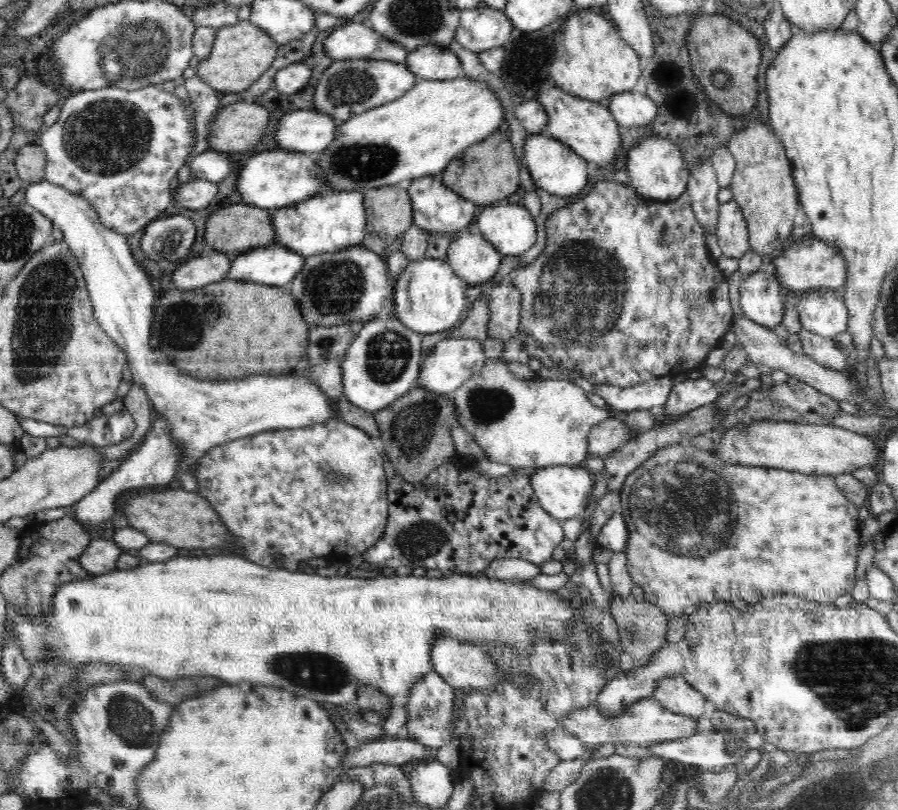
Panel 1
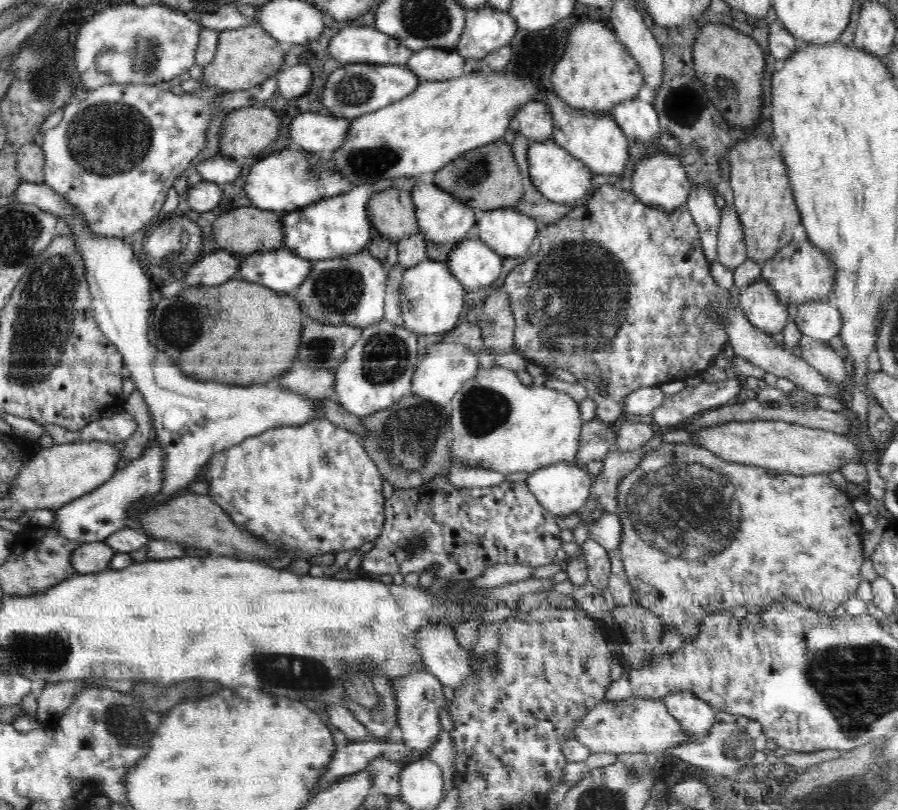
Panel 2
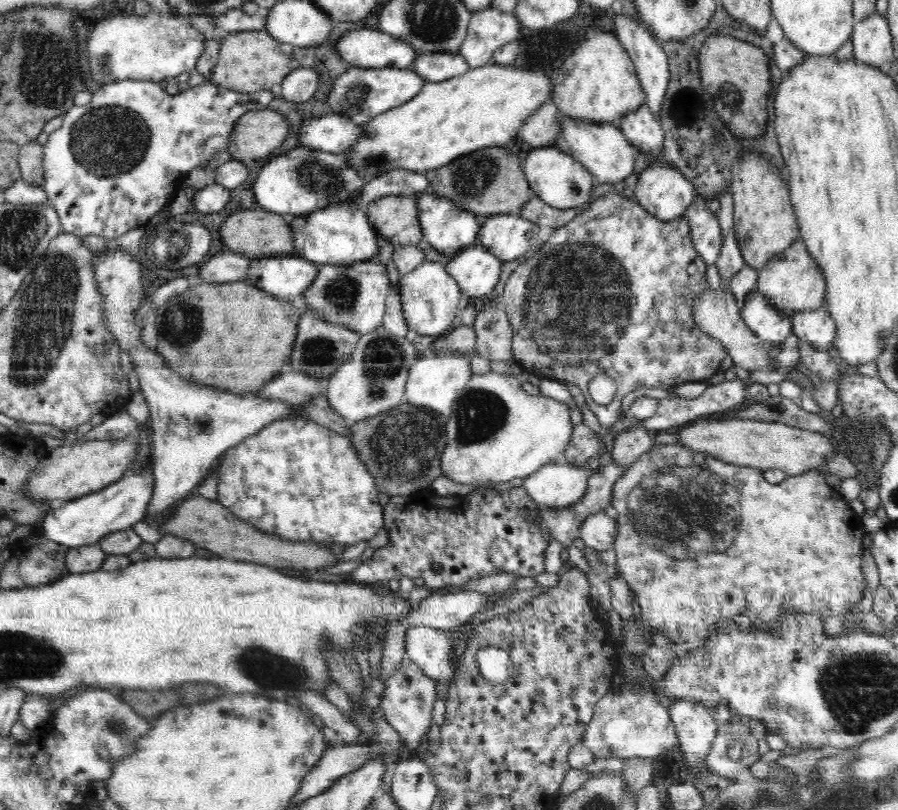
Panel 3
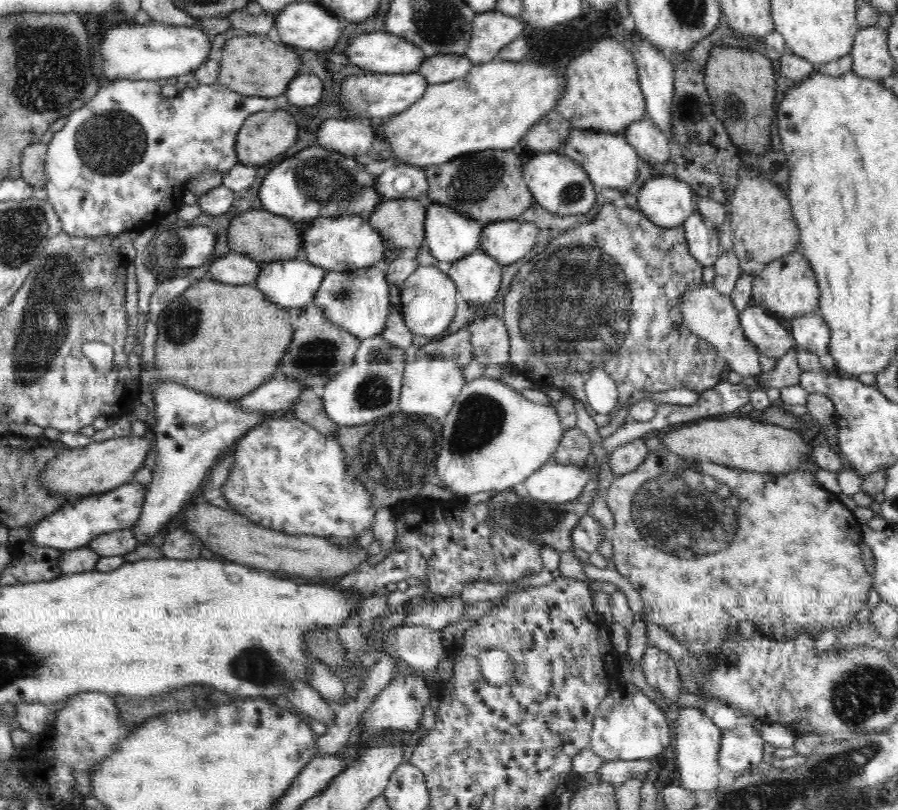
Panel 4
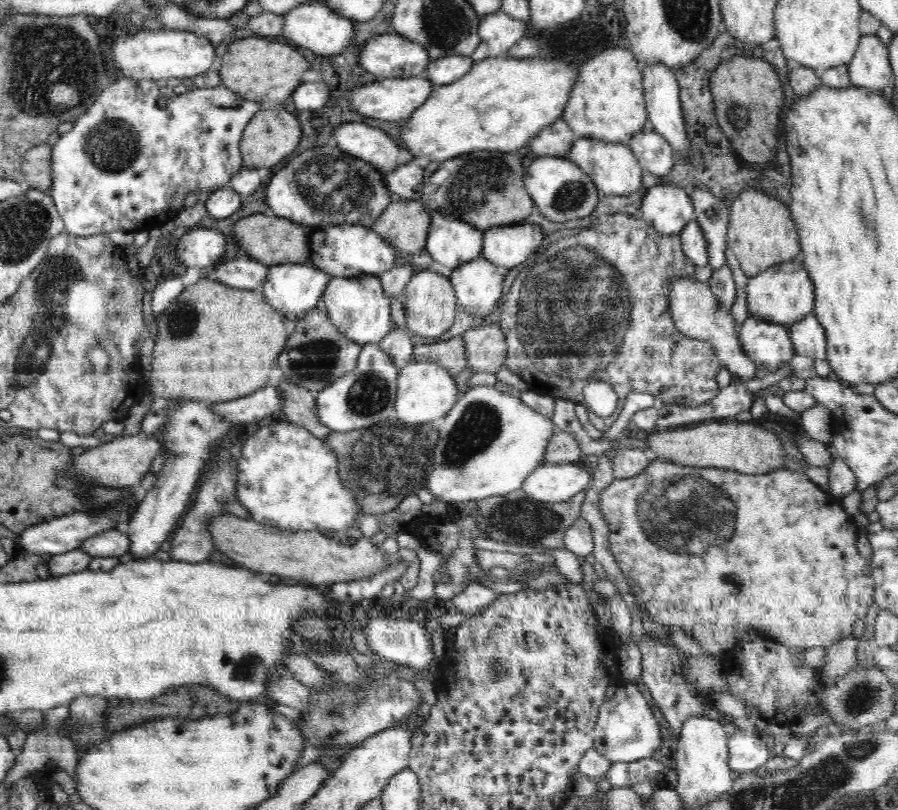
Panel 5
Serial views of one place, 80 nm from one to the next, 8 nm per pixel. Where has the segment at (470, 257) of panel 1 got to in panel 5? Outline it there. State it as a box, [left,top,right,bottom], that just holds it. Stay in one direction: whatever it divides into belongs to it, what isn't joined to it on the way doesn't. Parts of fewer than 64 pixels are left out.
[449,253,506,318]

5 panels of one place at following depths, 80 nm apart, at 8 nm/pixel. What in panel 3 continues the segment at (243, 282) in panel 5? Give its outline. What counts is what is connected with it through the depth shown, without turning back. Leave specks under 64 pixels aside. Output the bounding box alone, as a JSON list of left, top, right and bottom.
[196,251,250,283]

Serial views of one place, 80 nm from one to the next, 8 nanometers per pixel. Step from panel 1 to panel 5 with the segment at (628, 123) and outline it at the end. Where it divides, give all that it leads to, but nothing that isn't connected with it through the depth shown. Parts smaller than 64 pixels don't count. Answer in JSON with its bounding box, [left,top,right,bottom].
[628,127,674,176]

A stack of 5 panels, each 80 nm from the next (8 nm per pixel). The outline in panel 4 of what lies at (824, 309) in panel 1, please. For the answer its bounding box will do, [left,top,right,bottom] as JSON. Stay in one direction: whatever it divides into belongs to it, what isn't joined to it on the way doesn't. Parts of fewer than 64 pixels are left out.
[789,308,830,357]

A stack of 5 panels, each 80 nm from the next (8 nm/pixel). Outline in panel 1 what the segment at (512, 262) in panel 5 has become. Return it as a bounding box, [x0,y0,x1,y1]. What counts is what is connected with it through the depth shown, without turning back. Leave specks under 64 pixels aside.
[478,203,537,256]

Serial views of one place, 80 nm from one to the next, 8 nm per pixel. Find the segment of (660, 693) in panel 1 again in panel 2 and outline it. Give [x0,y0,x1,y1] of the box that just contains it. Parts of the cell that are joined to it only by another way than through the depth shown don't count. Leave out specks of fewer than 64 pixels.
[662,690,717,738]

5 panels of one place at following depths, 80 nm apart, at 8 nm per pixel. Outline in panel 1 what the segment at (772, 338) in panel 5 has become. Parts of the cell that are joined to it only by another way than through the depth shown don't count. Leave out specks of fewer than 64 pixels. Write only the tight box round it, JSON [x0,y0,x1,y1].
[739,270,784,328]

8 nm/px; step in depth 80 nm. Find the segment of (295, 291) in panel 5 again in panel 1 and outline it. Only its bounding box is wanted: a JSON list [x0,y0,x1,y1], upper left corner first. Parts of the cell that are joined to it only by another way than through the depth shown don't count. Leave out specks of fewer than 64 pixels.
[226,244,304,286]

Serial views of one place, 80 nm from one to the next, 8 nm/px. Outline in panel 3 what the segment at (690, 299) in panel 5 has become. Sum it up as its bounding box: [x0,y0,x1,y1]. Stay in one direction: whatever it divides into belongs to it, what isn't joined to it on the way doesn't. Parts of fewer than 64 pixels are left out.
[692,289,773,370]

